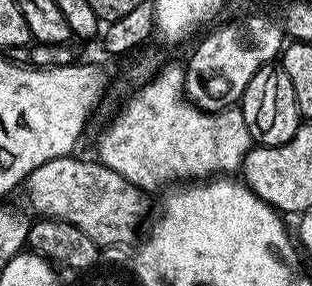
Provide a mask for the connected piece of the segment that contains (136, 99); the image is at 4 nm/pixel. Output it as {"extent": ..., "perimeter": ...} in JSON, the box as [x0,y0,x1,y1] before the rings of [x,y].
{"extent":[96,65,254,192],"perimeter":[[[180,65],[170,66],[163,70],[163,68],[153,75],[151,80],[145,81],[139,88],[141,88],[128,102],[127,106],[123,108],[122,112],[113,120],[112,124],[107,128],[103,134],[100,144],[98,146],[98,154],[96,154],[99,163],[107,166],[108,169],[114,170],[115,173],[121,174],[132,185],[142,188],[146,192],[151,192],[152,189],[166,185],[168,182],[180,180],[176,182],[194,182],[197,180],[206,180],[216,175],[231,175],[232,171],[236,171],[243,165],[245,154],[253,147],[254,141],[249,132],[249,127],[246,126],[246,120],[243,111],[236,106],[226,108],[218,112],[206,112],[197,107],[192,101],[186,99],[184,95],[185,84],[185,69]]]}

